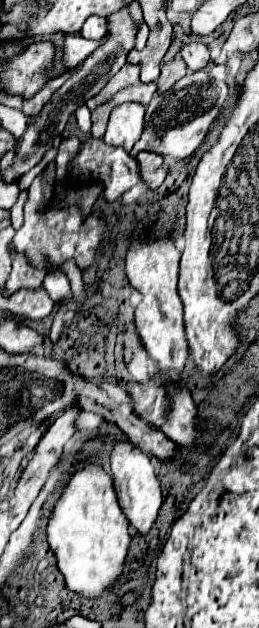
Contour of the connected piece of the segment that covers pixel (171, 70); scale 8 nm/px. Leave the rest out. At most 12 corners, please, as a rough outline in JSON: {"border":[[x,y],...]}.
{"border":[[183,59],[165,63],[157,79],[159,93],[185,77]]}

